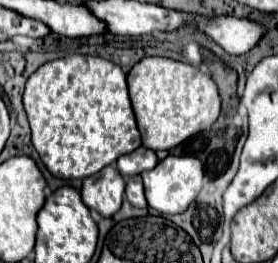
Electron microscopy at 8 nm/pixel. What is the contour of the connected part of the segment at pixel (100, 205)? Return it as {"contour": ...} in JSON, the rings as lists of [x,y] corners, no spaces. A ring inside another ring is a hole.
{"contour":[[[111,164],[105,166],[101,172],[83,180],[81,198],[87,204],[87,208],[97,210],[101,216],[109,218],[121,208],[123,192],[125,192],[125,180],[119,174],[117,166]]]}

